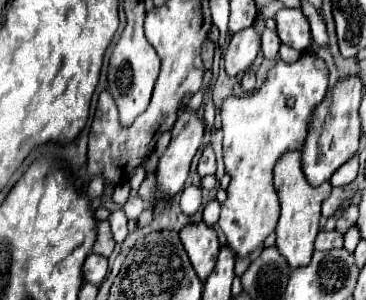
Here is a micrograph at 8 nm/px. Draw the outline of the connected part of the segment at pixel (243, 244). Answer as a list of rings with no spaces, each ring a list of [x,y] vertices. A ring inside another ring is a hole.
[[[306,49],[306,51],[302,51],[298,61],[286,63],[280,59],[274,67],[270,67],[266,81],[254,93],[244,95],[244,97],[226,97],[224,99],[222,111],[220,111],[222,131],[224,131],[224,149],[222,151],[224,151],[226,173],[230,175],[230,185],[228,185],[228,199],[224,201],[222,211],[220,211],[218,227],[224,231],[224,235],[230,243],[230,249],[234,249],[238,253],[238,257],[246,257],[252,249],[262,245],[264,239],[274,231],[278,215],[280,215],[280,203],[278,203],[276,189],[272,185],[272,169],[274,169],[276,161],[280,159],[280,155],[302,147],[302,143],[306,139],[312,109],[324,99],[326,91],[328,91],[328,67],[314,51]],[[288,97],[296,99],[292,109],[286,107]]]

